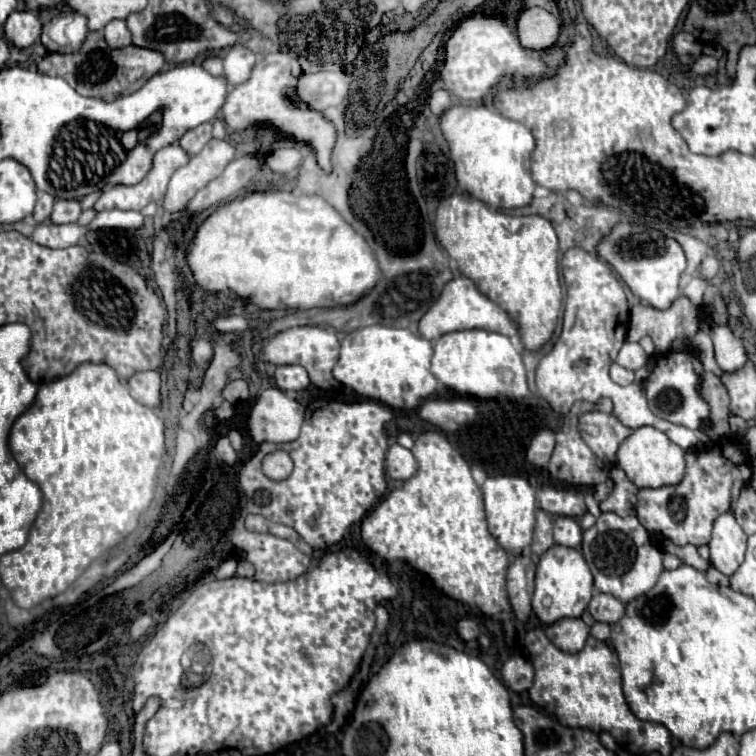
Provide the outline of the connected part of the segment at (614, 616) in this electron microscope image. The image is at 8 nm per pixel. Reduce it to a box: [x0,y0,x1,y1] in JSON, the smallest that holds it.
[588,593,624,623]

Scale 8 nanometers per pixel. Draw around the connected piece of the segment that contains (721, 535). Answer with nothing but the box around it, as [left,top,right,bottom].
[708,511,746,575]

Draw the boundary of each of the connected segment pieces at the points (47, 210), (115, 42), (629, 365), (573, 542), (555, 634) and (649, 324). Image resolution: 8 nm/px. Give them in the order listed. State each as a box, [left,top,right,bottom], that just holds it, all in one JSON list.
[[32,193,56,223],[104,19,132,49],[616,341,648,369],[554,517,582,547],[544,617,590,653],[628,297,698,353]]

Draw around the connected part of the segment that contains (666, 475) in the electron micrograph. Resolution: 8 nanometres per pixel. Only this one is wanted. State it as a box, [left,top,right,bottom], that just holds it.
[616,427,684,487]

